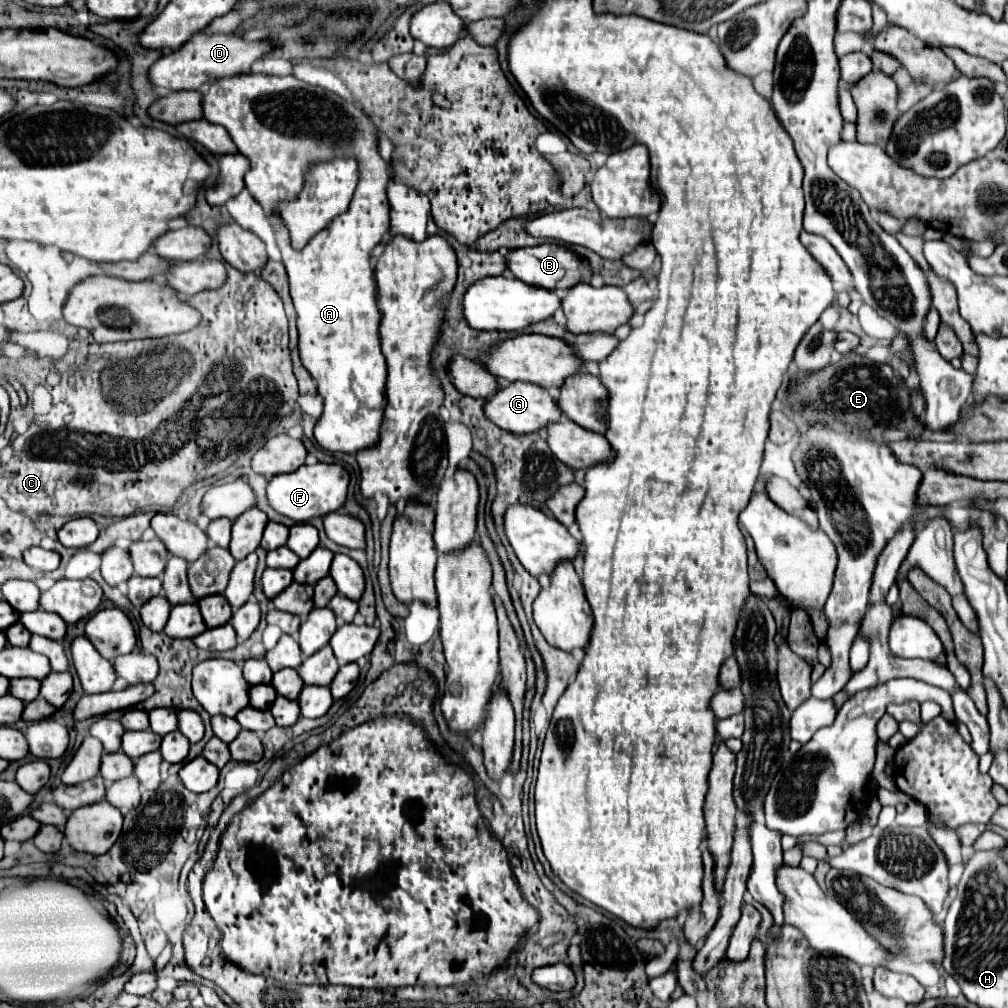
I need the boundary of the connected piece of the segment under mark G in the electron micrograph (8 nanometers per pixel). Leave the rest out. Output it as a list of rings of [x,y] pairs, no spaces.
[[[523,381],[507,383],[495,395],[491,395],[485,403],[485,413],[491,421],[495,421],[495,425],[499,425],[501,429],[507,429],[511,433],[517,433],[517,435],[537,433],[543,427],[547,427],[549,423],[561,421],[561,417],[563,417],[563,411],[559,409],[557,399],[549,391],[545,391],[539,385],[523,383]]]

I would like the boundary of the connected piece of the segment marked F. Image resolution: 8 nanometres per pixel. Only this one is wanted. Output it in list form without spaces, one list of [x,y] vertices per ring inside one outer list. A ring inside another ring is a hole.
[[[315,463],[315,465],[301,465],[293,473],[275,475],[267,487],[269,505],[279,511],[281,515],[293,519],[295,523],[305,523],[311,517],[323,517],[331,511],[343,507],[347,499],[349,487],[349,473],[337,463]]]

